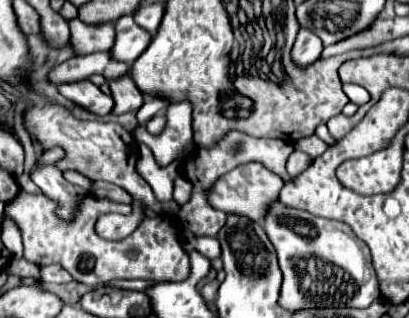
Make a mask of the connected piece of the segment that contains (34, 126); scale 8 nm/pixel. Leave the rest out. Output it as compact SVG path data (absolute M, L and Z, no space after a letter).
M33 97L29 101L29 111L25 115L25 125L33 137L35 143L39 143L43 149L51 149L55 145L61 145L67 151L67 157L59 161L59 169L77 169L91 181L107 181L113 185L123 187L133 197L133 213L131 215L106 214L99 217L95 230L100 237L109 240L121 240L130 235L138 226L143 211L141 207L149 207L155 213L177 215L180 209L175 201L159 203L147 185L147 181L137 173L137 143L135 137L131 137L119 123L113 121L77 121L67 109L51 103L45 105L43 99Z

